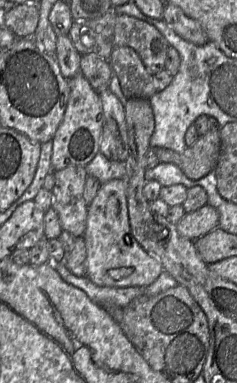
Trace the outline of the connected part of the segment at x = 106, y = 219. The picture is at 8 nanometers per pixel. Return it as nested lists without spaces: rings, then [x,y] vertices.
[[[114,179],[101,184],[88,206],[86,228],[82,237],[87,250],[86,276],[98,286],[147,287],[163,271],[159,260],[146,252],[132,235],[126,182],[123,179]]]

